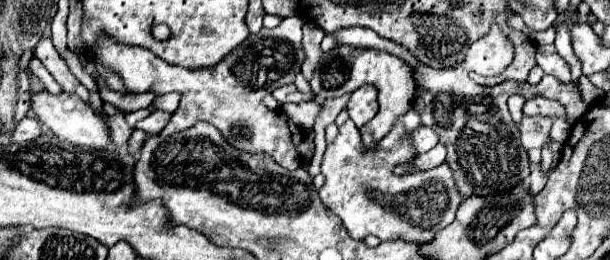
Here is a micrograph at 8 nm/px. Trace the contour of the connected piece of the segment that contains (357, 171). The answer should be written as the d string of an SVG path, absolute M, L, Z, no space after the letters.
M415 109L407 111L403 119L397 119L391 131L385 135L385 139L373 149L367 151L361 143L361 135L357 127L351 121L345 121L339 127L339 135L335 137L333 143L327 143L327 149L323 153L321 161L321 173L325 175L325 185L319 191L321 201L333 215L337 215L347 229L347 233L353 239L365 239L367 235L375 235L381 241L391 241L391 239L403 239L409 243L427 243L433 239L433 235L441 229L445 229L457 213L457 207L461 205L461 197L457 193L453 173L447 165L439 165L431 171L419 171L419 173L409 173L403 177L393 175L393 167L401 163L409 163L415 159L415 151L409 143L409 133L419 127L419 113Z

